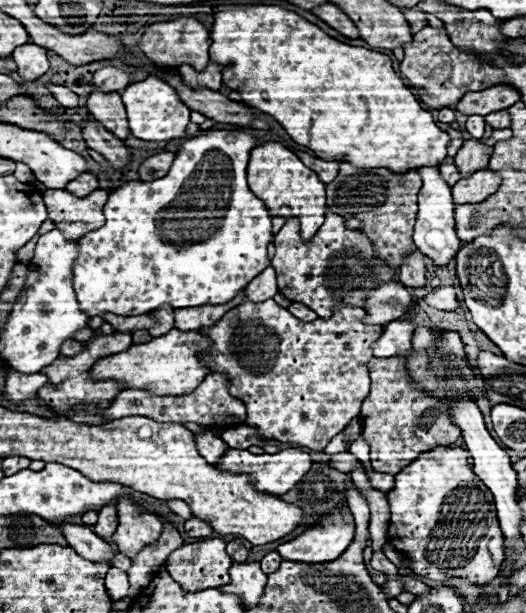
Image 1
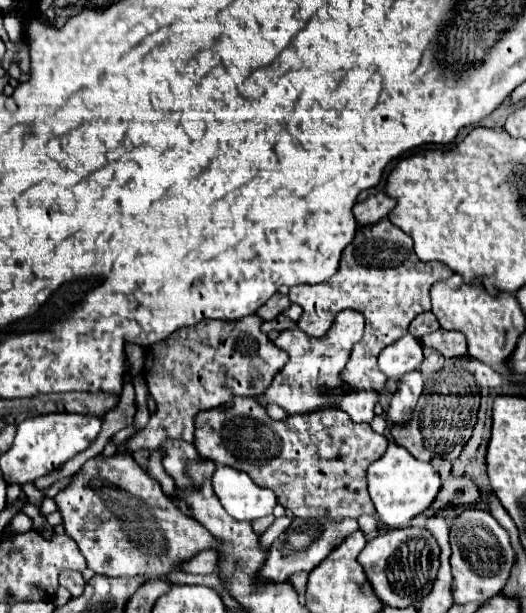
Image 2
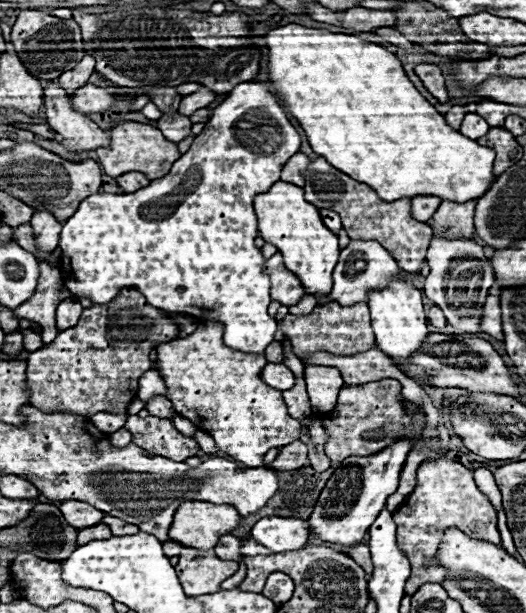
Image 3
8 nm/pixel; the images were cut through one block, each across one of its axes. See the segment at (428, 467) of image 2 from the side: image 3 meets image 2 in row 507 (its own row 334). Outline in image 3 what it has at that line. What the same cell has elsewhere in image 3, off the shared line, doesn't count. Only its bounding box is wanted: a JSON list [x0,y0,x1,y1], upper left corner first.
[368,280,430,364]

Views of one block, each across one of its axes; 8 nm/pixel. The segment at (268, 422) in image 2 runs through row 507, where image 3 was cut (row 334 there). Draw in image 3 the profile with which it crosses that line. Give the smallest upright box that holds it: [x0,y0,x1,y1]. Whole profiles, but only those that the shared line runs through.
[278,302,374,360]

